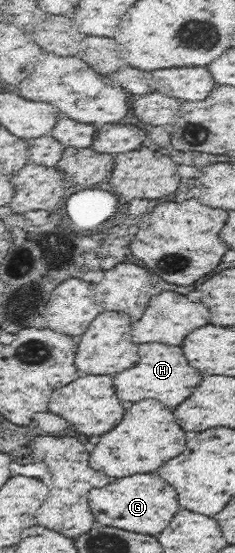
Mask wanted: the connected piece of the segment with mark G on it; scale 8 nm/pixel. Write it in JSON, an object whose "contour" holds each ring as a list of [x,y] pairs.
{"contour":[[[139,473],[125,479],[115,479],[111,485],[103,489],[91,489],[89,505],[95,519],[105,527],[119,527],[125,531],[135,531],[143,535],[157,535],[161,533],[171,517],[179,511],[179,501],[175,489],[163,481],[157,473]]]}

